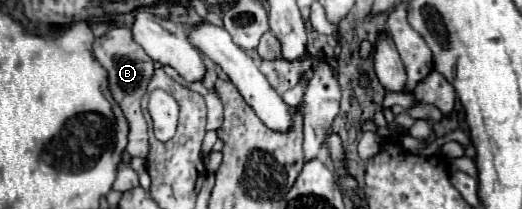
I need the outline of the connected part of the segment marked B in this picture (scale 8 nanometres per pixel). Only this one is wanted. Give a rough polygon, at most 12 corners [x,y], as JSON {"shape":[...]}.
{"shape":[[129,28],[93,42],[107,88],[129,122],[113,190],[139,186],[131,160],[149,154],[141,98],[155,62]]}

